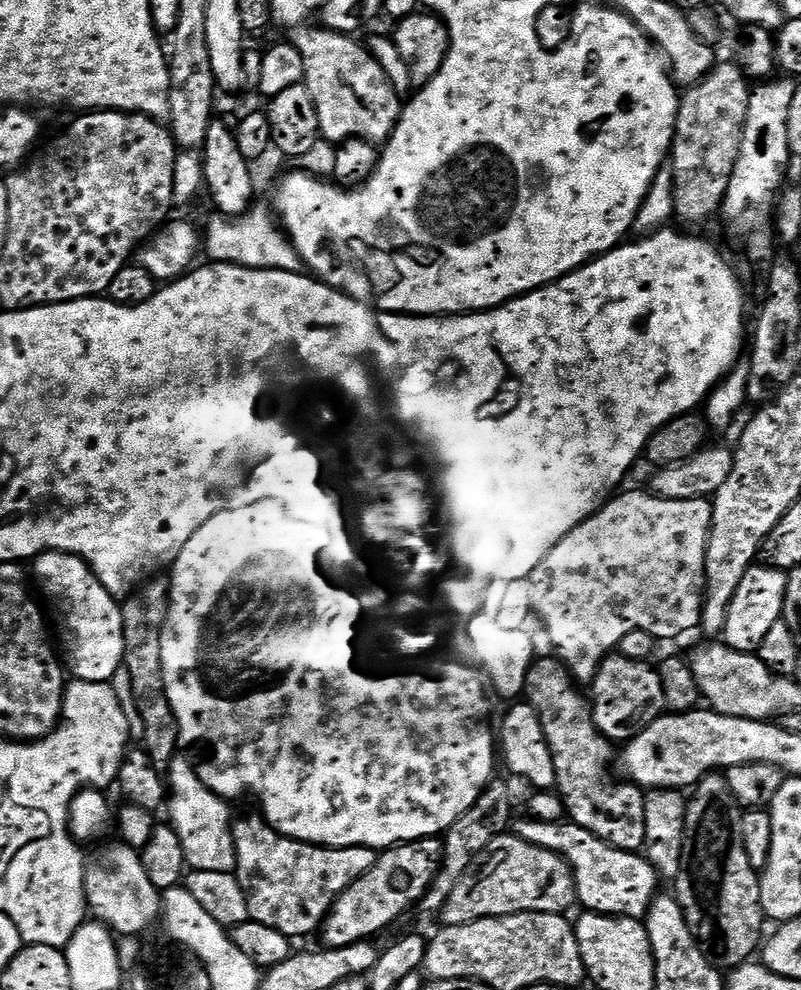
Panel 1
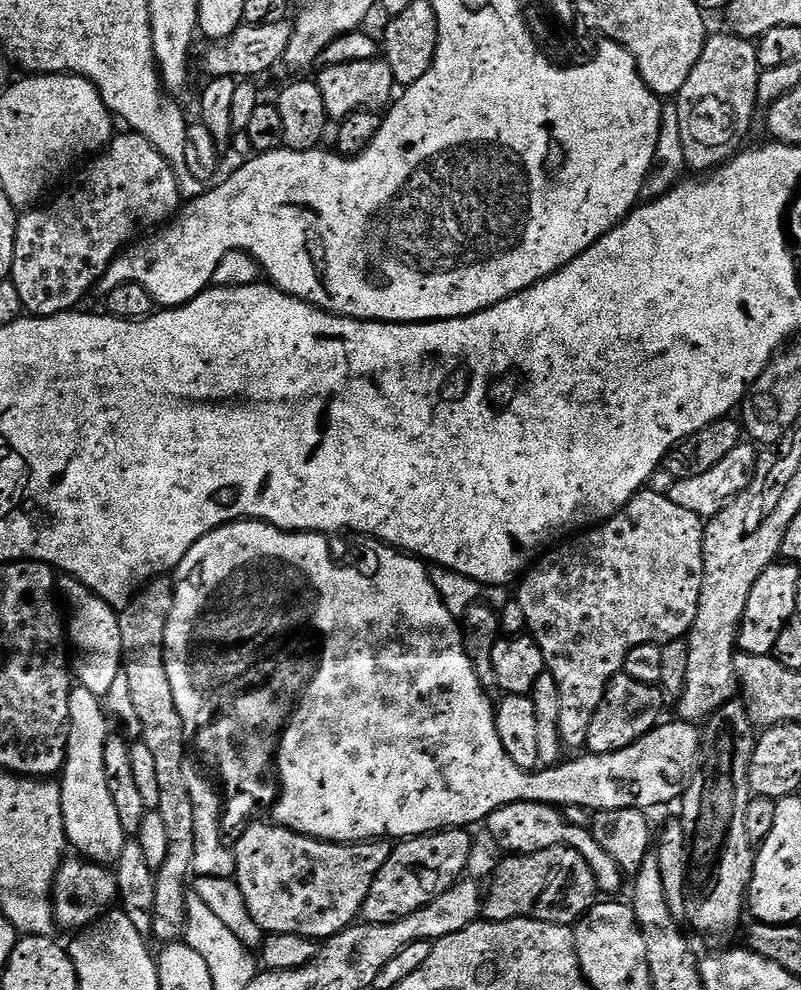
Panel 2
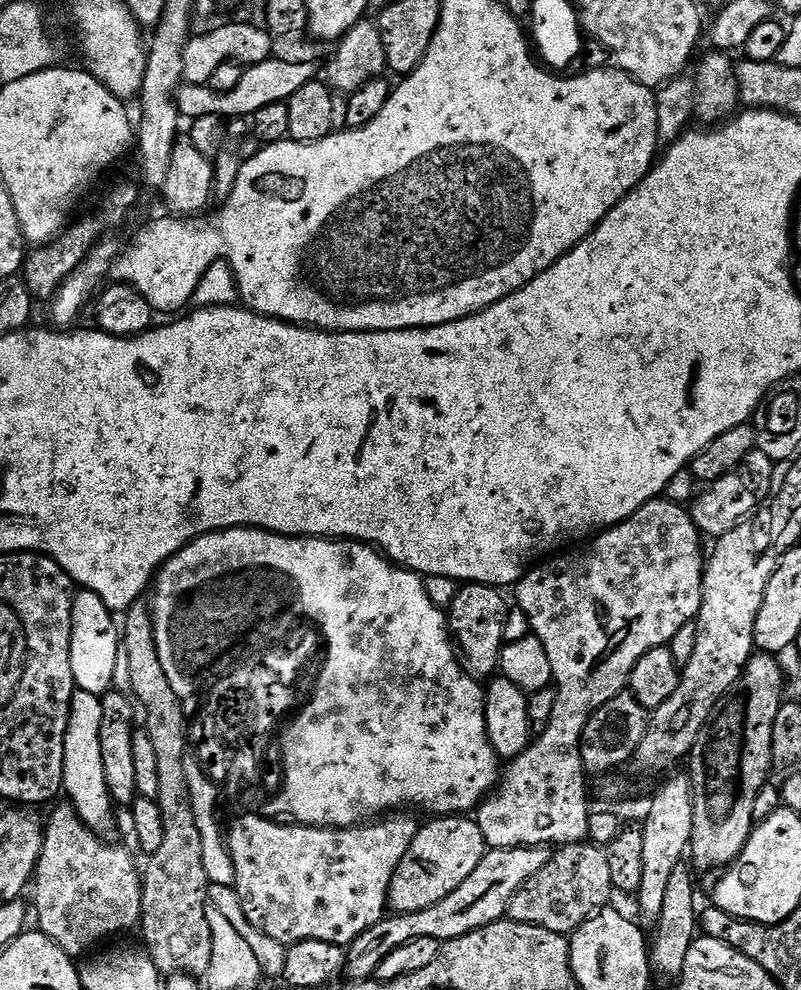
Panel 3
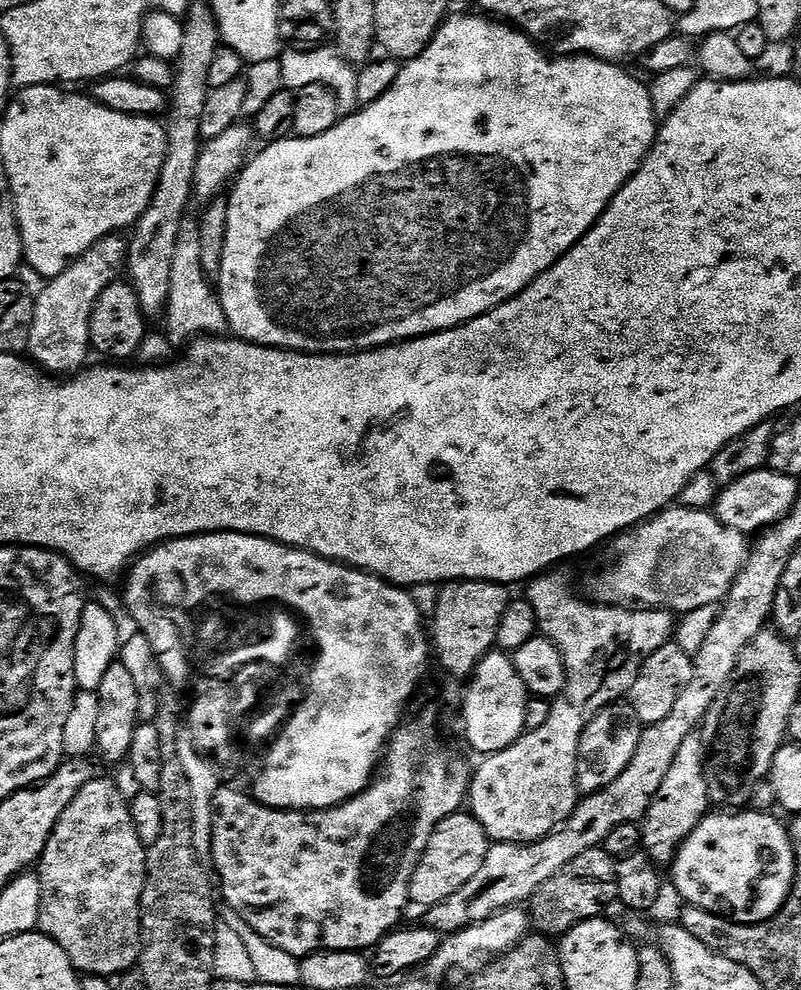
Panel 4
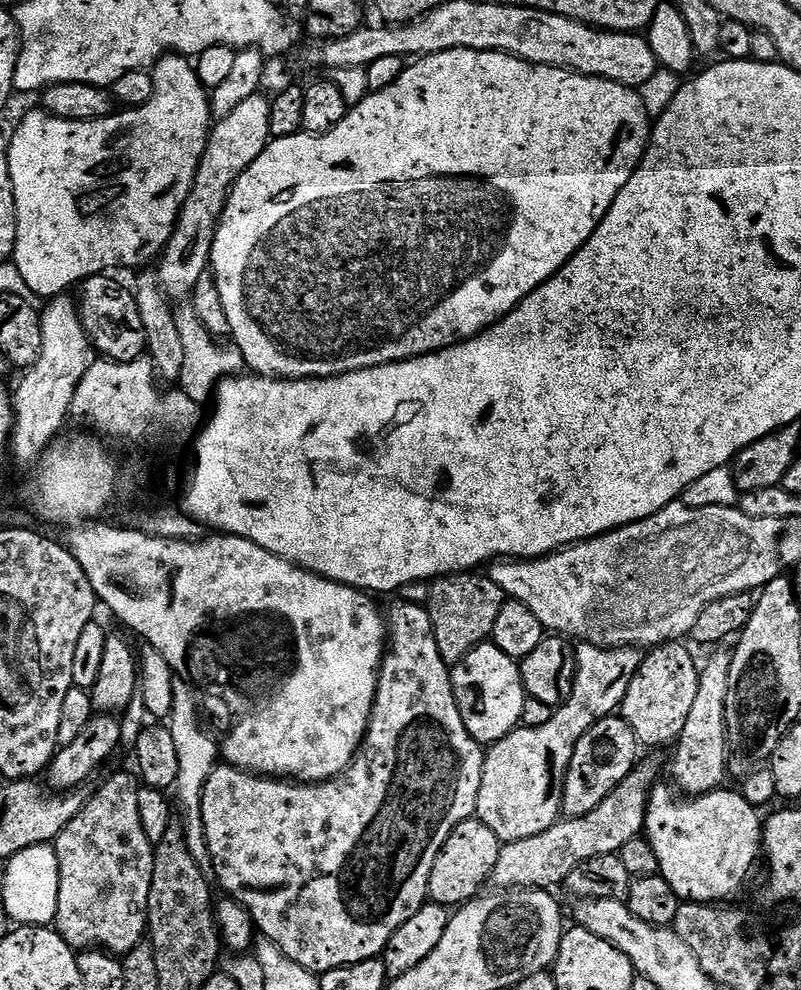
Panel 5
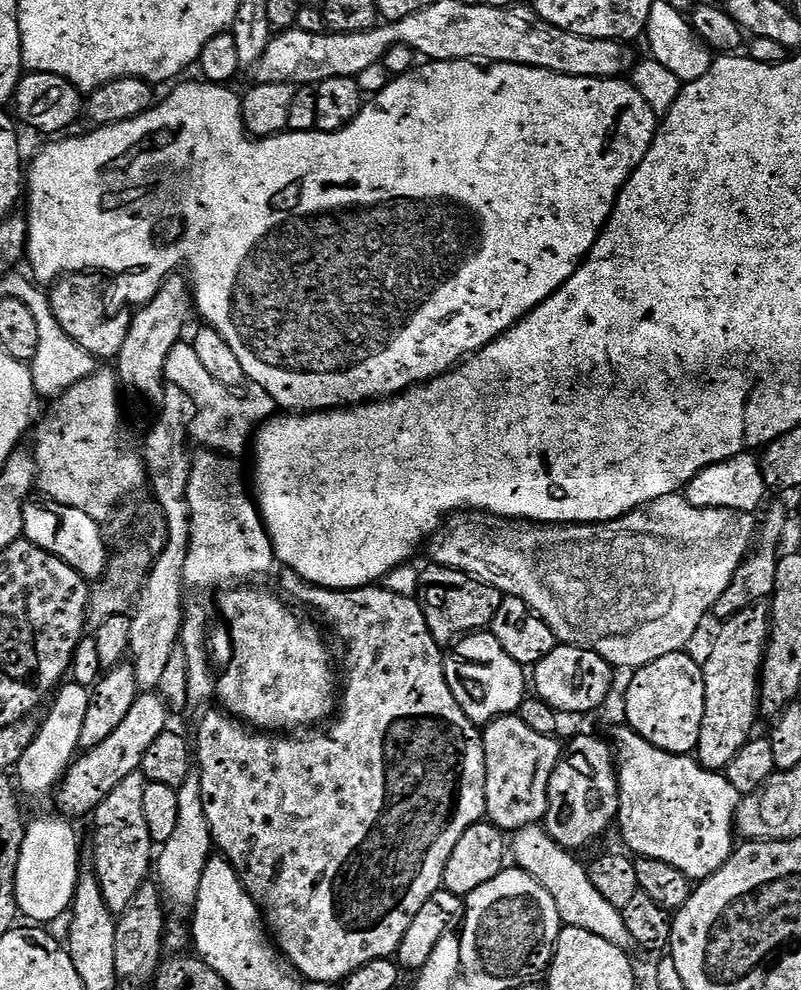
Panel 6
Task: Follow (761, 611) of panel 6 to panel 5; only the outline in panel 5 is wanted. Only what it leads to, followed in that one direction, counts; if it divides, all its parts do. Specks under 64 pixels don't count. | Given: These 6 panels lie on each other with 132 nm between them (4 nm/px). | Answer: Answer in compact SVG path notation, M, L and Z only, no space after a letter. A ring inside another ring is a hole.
M716 650L700 668L698 694L694 706L686 717L686 724L675 740L676 753L672 756L672 776L675 787L689 797L701 796L717 791L729 775L728 771L728 735L726 734L726 690L730 686L730 662L732 652Z

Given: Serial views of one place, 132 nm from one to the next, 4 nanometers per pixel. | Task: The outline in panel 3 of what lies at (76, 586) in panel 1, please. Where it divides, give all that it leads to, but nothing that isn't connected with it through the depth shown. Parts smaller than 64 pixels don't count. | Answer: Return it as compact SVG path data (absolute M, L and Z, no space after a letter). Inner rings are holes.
M87 590L77 591L72 615L72 641L70 642L70 670L74 670L77 689L101 697L112 688L114 666L122 650L122 628L117 617L98 598Z

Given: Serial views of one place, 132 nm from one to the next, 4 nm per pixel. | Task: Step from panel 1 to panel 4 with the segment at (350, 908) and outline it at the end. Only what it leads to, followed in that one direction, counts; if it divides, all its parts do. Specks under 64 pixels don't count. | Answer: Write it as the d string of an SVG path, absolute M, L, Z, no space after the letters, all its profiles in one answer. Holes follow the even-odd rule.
M461 810L447 816L436 828L430 838L430 846L426 846L426 854L422 854L422 862L418 862L418 870L414 870L414 878L410 878L409 901L413 905L421 904L427 910L438 902L446 902L450 894L458 894L474 874L486 862L486 854L490 841L486 830L476 821L475 816Z

